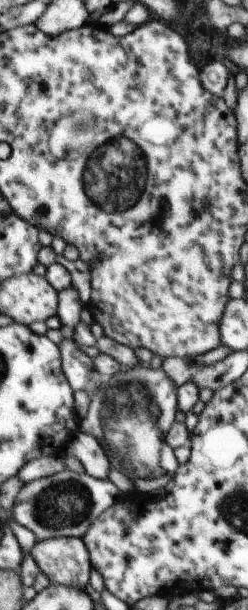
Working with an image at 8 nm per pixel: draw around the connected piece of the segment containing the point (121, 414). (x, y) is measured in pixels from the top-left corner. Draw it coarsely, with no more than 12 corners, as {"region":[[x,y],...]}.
{"region":[[122,368],[90,395],[84,433],[116,446],[138,492],[180,464],[165,437],[176,386]]}

